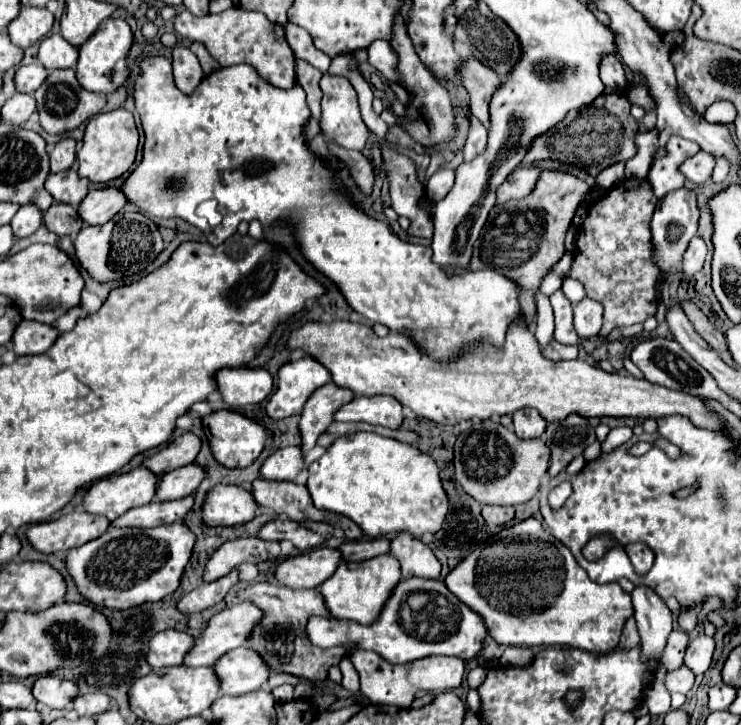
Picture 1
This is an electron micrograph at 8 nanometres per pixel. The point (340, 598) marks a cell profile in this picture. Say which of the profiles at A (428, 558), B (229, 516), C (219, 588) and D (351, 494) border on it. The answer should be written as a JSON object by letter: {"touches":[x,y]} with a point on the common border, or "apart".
{"A":{"touches":[398,561]},"B":"apart","C":"apart","D":"apart"}

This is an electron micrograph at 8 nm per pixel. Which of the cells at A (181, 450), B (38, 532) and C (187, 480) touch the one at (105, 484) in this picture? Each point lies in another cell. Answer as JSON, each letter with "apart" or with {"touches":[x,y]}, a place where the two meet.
{"A":{"touches":[149,470]},"B":{"touches":[97,514]},"C":{"touches":[155,487]}}

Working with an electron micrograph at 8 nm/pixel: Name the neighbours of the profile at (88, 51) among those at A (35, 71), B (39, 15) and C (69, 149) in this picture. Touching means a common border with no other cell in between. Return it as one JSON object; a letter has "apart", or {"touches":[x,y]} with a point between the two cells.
{"A":"apart","B":"apart","C":"apart"}

